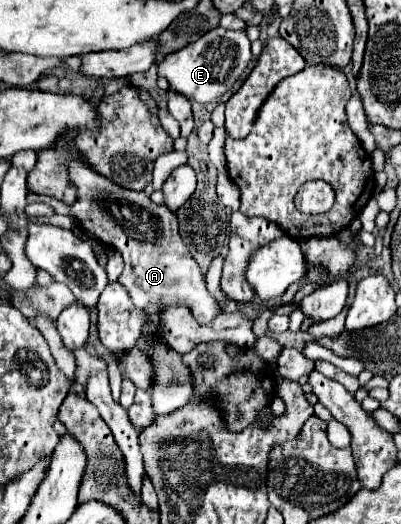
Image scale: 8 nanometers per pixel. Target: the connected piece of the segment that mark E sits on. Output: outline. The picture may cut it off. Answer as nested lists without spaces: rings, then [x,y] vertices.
[[[215,27],[207,31],[207,35],[199,37],[195,43],[189,43],[181,51],[169,55],[159,65],[159,75],[169,81],[169,87],[189,99],[199,103],[219,101],[219,97],[231,93],[233,83],[243,75],[251,61],[251,41],[245,31],[227,31],[223,27]]]

